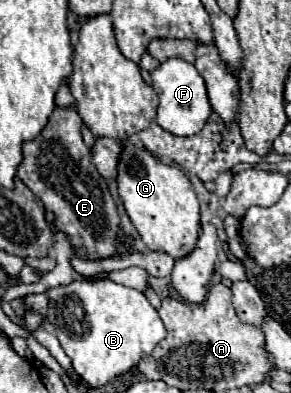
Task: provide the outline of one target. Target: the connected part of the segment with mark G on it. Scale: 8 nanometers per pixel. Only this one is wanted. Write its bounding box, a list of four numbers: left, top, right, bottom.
[117,144,201,260]

